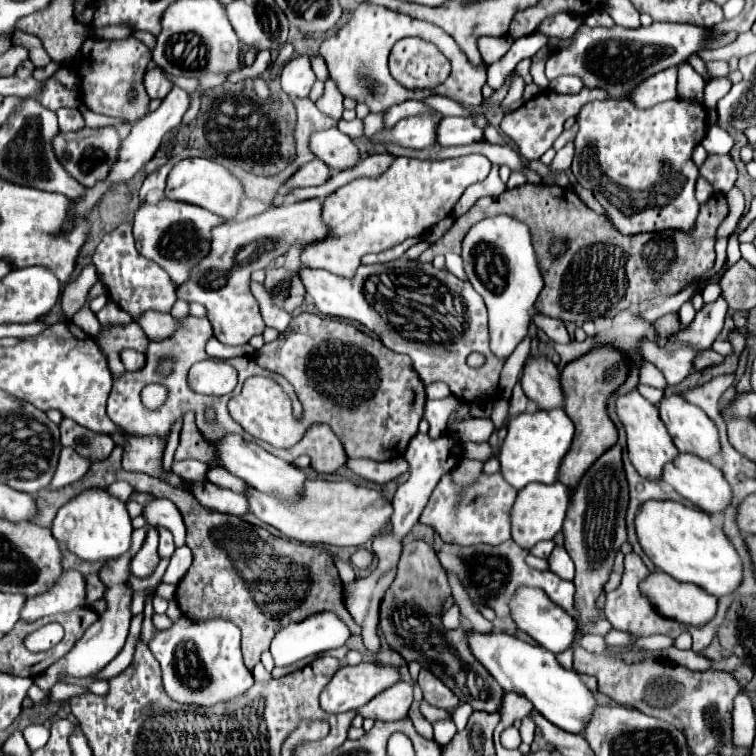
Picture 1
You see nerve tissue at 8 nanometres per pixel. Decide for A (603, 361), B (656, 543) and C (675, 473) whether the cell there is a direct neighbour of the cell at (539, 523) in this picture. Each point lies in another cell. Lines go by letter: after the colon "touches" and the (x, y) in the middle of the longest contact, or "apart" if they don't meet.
A: touches (565, 486)
B: apart
C: apart

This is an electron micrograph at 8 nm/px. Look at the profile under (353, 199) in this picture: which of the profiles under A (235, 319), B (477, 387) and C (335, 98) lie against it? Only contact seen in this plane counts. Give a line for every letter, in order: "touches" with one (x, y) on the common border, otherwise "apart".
A: touches (327, 226)
B: touches (331, 272)
C: apart

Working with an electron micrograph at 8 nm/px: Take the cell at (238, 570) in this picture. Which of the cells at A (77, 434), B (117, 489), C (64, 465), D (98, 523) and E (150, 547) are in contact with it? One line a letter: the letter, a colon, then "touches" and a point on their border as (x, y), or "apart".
A: touches (104, 458)
B: touches (124, 481)
C: touches (72, 482)
D: touches (74, 497)
E: apart

